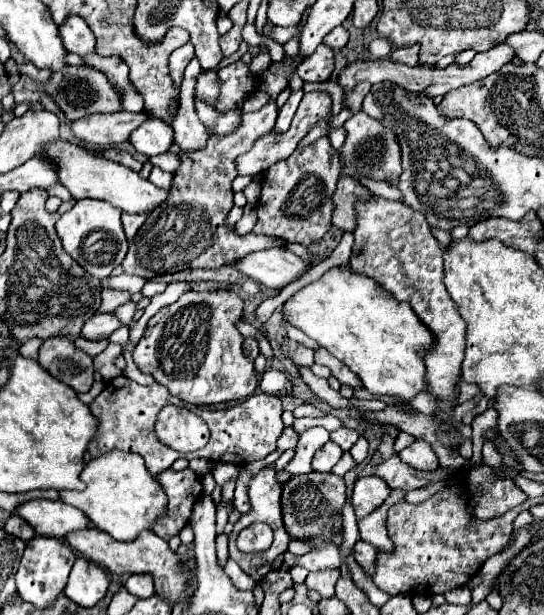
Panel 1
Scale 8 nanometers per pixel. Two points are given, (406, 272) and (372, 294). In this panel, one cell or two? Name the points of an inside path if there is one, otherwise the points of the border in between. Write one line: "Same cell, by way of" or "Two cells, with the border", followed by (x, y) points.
Two cells, with the border (349, 269), (352, 272), (372, 277), (381, 287), (390, 291), (394, 298), (397, 298), (397, 301), (409, 302), (412, 310), (425, 326)

